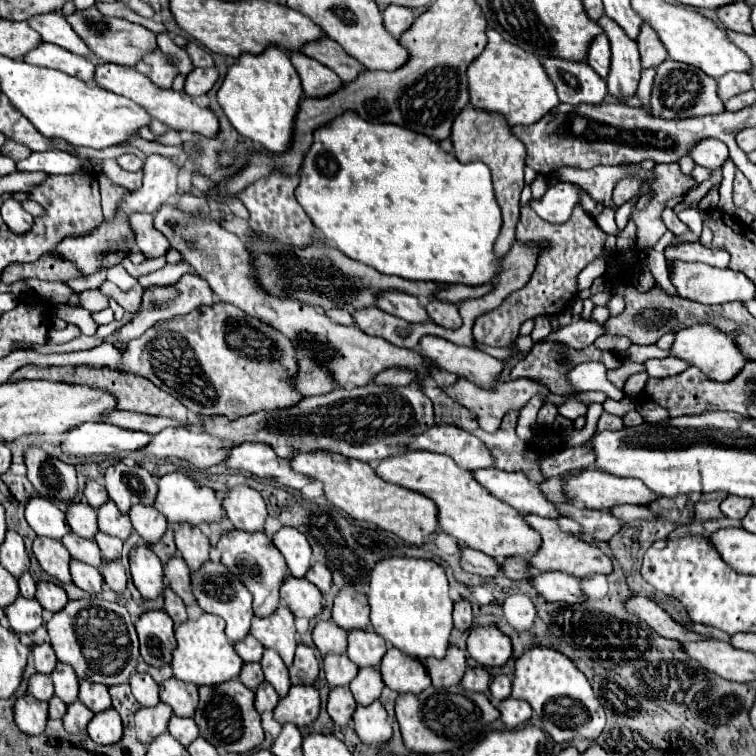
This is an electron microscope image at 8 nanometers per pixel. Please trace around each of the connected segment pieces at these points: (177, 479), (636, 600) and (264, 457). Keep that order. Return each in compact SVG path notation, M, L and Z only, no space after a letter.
M171 472L159 478L159 494L155 500L155 508L167 518L171 524L211 524L211 522L221 522L225 516L223 512L223 498L213 492L213 488L207 486L197 486L187 474L183 472Z
M641 594L631 596L625 602L625 608L627 608L627 612L631 612L639 620L643 620L651 630L655 630L663 638L671 638L671 640L679 640L679 642L691 642L691 640L703 638L703 636L683 628L681 624L677 624L661 606L657 606L647 596L641 596Z
M239 444L233 446L227 460L223 462L225 468L229 470L241 470L249 472L259 478L273 478L283 486L301 490L311 478L293 472L287 460L279 460L279 456L273 452L271 446L267 444Z

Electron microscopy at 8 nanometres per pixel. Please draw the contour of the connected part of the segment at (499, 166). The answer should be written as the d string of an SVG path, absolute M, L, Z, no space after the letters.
M473 106L463 108L453 122L451 130L453 150L459 162L485 162L493 174L493 188L495 198L503 214L503 226L499 238L495 240L495 258L501 260L515 242L515 226L519 222L519 190L523 190L523 166L525 166L525 146L511 134L509 124L499 114L489 114L475 110Z

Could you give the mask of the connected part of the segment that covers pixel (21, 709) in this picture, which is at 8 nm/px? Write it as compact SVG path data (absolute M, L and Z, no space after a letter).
M31 694L19 698L15 704L15 722L25 734L41 734L47 726L47 702L35 700Z

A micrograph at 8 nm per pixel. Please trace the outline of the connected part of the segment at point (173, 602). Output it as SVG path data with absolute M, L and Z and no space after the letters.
M169 588L165 590L165 612L171 616L175 626L179 626L179 624L183 624L187 620L187 610L185 610L183 600Z

